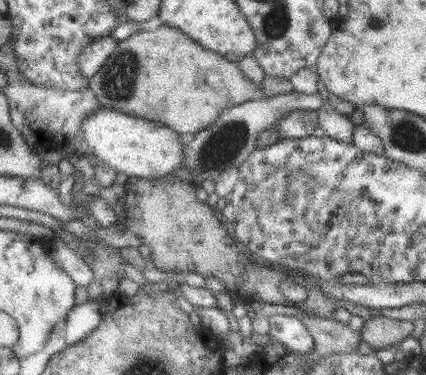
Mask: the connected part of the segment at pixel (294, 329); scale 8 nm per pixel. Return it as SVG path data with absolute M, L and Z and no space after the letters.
M274 314L269 319L271 321L270 334L284 347L303 353L310 353L316 349L314 336L301 317Z

